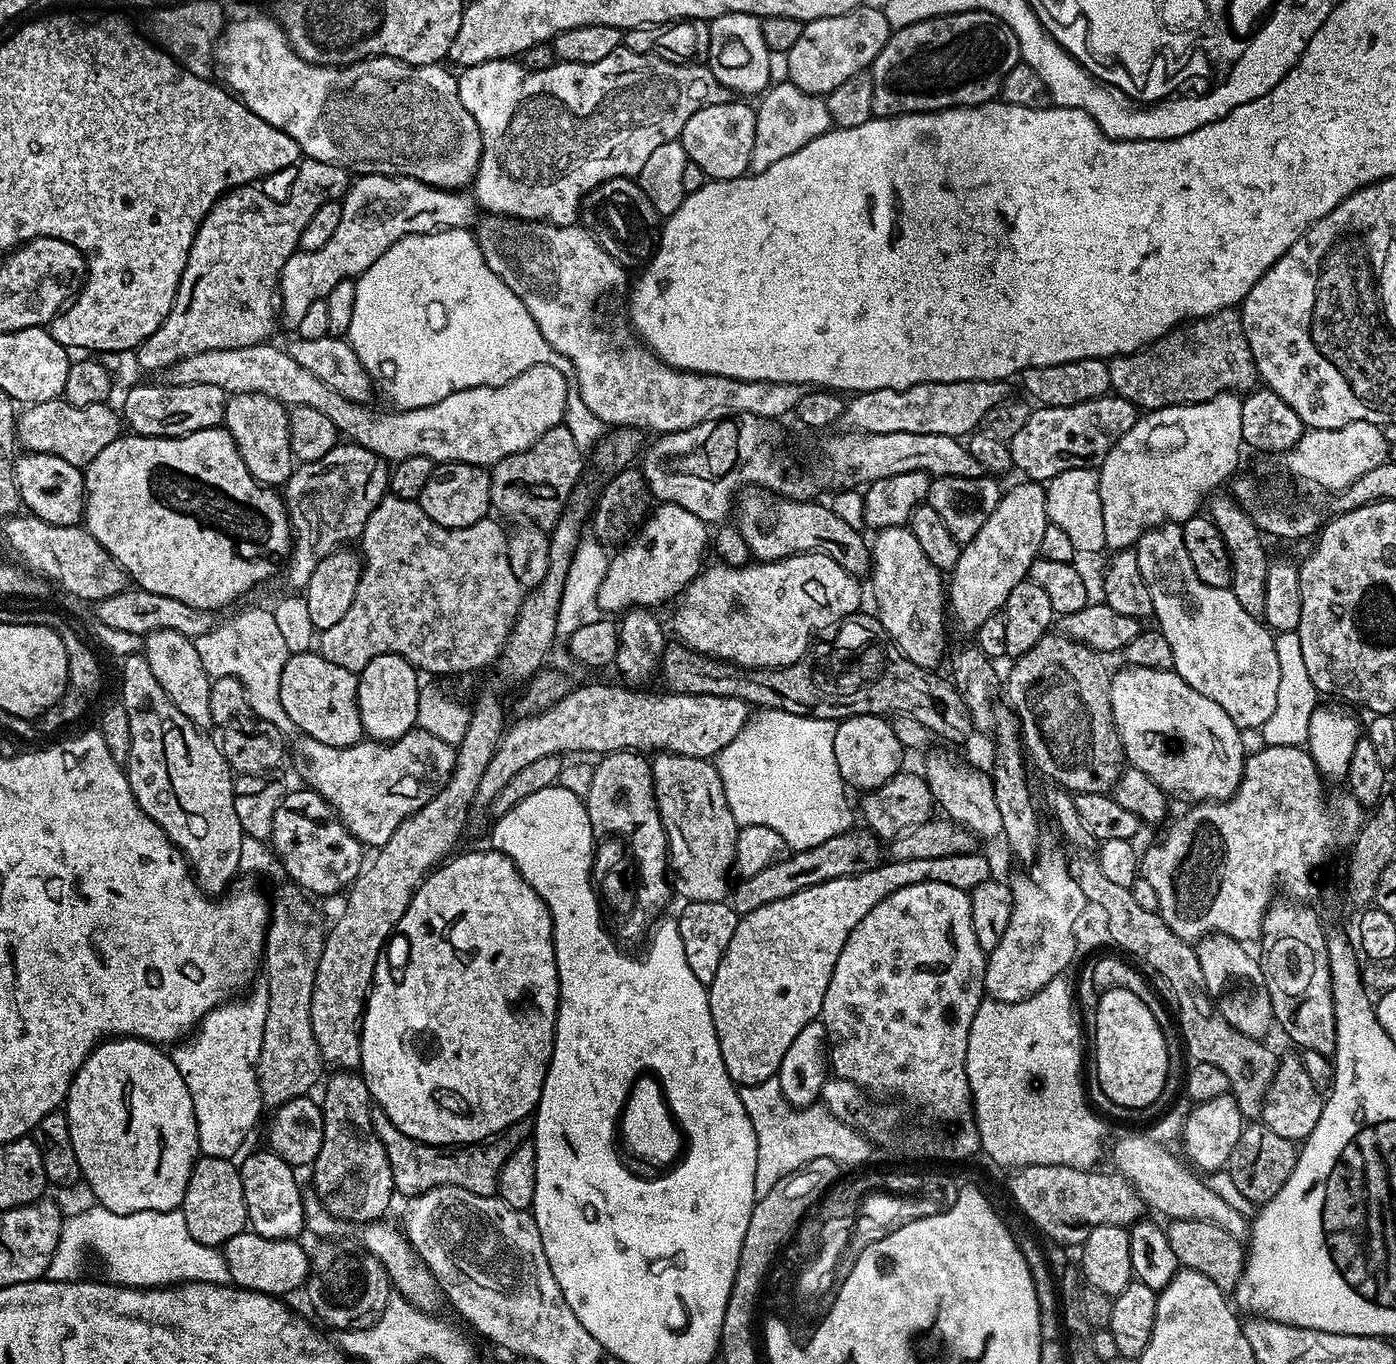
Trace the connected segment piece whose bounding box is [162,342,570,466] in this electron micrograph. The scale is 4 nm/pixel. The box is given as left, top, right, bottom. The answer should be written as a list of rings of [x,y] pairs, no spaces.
[[[265,342],[230,350],[208,350],[202,354],[190,354],[190,358],[182,358],[174,362],[174,366],[164,369],[162,380],[163,383],[174,386],[190,386],[191,384],[218,386],[226,394],[237,392],[266,394],[289,409],[311,406],[314,410],[322,410],[322,414],[326,414],[326,418],[334,422],[337,433],[341,437],[347,438],[351,443],[360,444],[366,450],[379,456],[381,460],[389,462],[421,456],[430,458],[434,462],[462,462],[463,464],[491,466],[497,464],[502,458],[510,458],[510,454],[518,454],[534,446],[534,442],[538,442],[538,438],[542,438],[548,430],[554,430],[559,424],[565,423],[568,414],[569,377],[564,376],[562,370],[554,370],[554,366],[549,364],[530,366],[530,370],[518,374],[518,378],[502,386],[458,390],[442,398],[442,402],[434,402],[434,406],[374,412],[368,408],[370,406],[367,403],[346,398],[338,394],[338,390],[330,390],[330,386],[326,386],[322,378],[314,378],[314,374],[298,366],[298,362],[294,362],[294,358],[290,358],[290,354],[283,347],[275,348],[274,345],[275,343]]]

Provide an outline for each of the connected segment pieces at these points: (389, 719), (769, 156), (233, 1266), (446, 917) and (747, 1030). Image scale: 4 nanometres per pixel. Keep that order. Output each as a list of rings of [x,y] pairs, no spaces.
[[[382,654],[358,673],[358,714],[367,739],[387,742],[402,738],[417,727],[418,698],[422,687],[418,670],[398,654]]]
[[[791,82],[783,83],[773,83],[759,97],[756,108],[754,154],[750,154],[752,172],[761,172],[774,166],[774,162],[794,154],[794,150],[802,150],[806,142],[826,134],[833,127],[832,115],[825,97],[812,96],[808,92],[798,90],[798,86],[794,86]]]
[[[251,1230],[234,1234],[234,1238],[230,1238],[222,1245],[229,1281],[235,1287],[245,1288],[251,1292],[288,1298],[292,1291],[299,1287],[301,1289],[307,1283],[311,1268],[311,1255],[299,1244],[296,1240],[262,1238],[262,1234]]]
[[[487,850],[488,852],[464,852],[453,855],[447,862],[441,863],[428,877],[420,883],[420,889],[414,894],[414,898],[410,902],[410,906],[406,906],[406,914],[402,914],[398,925],[398,932],[408,939],[408,961],[404,964],[404,969],[400,972],[397,980],[388,980],[384,984],[385,992],[380,986],[373,987],[368,1003],[364,1010],[364,1025],[360,1031],[360,1041],[362,1042],[362,1058],[360,1059],[359,1073],[363,1076],[366,1086],[370,1090],[375,1107],[382,1109],[386,1114],[386,1118],[390,1118],[390,1122],[394,1122],[394,1126],[398,1126],[398,1130],[402,1130],[402,1134],[406,1134],[410,1138],[420,1140],[423,1144],[439,1144],[441,1146],[459,1146],[461,1144],[479,1144],[485,1140],[490,1140],[494,1136],[505,1132],[510,1126],[514,1126],[514,1122],[519,1120],[527,1120],[536,1111],[536,1104],[540,1101],[542,1094],[542,1086],[544,1079],[548,1073],[550,1066],[550,1058],[552,1057],[552,1047],[554,1046],[554,1034],[556,1033],[556,1015],[558,1014],[558,1006],[560,1005],[560,983],[558,982],[558,962],[554,958],[554,938],[552,937],[552,915],[546,906],[546,902],[538,893],[530,886],[530,882],[526,882],[526,878],[522,878],[522,874],[514,866],[514,862],[510,862],[510,858],[506,858],[504,854],[495,850]]]
[[[982,852],[884,862],[879,868],[853,876],[830,878],[830,882],[818,882],[818,886],[806,886],[806,890],[798,890],[798,894],[790,894],[790,898],[778,898],[778,902],[770,902],[770,906],[761,906],[741,916],[734,938],[730,938],[726,954],[722,954],[718,974],[714,974],[714,982],[706,986],[722,1062],[726,1062],[726,1070],[736,1085],[766,1082],[779,1072],[782,1058],[786,1058],[786,1050],[790,1050],[794,1038],[802,1034],[802,1026],[819,1017],[822,998],[826,998],[826,986],[830,986],[830,974],[834,974],[834,962],[838,962],[838,954],[842,954],[846,938],[850,938],[854,926],[858,926],[858,922],[862,922],[862,918],[866,918],[882,898],[894,890],[902,890],[902,886],[914,886],[918,882],[946,882],[965,890],[977,888],[993,875],[992,864]]]

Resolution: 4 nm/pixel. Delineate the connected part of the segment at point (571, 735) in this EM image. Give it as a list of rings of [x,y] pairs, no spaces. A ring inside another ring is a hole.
[[[588,684],[585,688],[578,689],[575,687],[545,712],[517,719],[517,724],[513,728],[511,725],[500,739],[494,758],[490,758],[490,766],[486,766],[486,774],[482,774],[482,782],[478,782],[475,807],[487,809],[498,792],[510,782],[510,778],[514,778],[518,770],[530,766],[530,762],[538,762],[538,758],[547,756],[560,756],[565,754],[564,752],[673,752],[686,754],[690,758],[712,760],[719,756],[723,748],[730,746],[734,738],[738,738],[738,734],[748,725],[750,719],[749,704],[738,698],[714,694],[678,694],[667,690],[660,690],[657,696],[650,696],[644,692],[646,690],[637,690],[632,686],[623,687],[619,688],[616,684]]]

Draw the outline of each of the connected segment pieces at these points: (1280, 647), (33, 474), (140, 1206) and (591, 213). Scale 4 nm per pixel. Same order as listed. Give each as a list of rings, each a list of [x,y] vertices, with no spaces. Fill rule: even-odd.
[[[1281,632],[1275,635],[1275,650],[1278,655],[1278,699],[1273,714],[1260,729],[1261,740],[1266,746],[1302,746],[1308,741],[1309,720],[1320,702],[1320,694],[1310,681],[1306,662],[1302,659],[1301,640],[1296,632]]]
[[[24,452],[16,461],[20,503],[31,515],[54,526],[77,526],[84,518],[84,474],[54,454]]]
[[[133,1036],[97,1044],[70,1082],[66,1111],[74,1158],[78,1158],[83,1183],[88,1183],[99,1207],[114,1210],[114,1214],[134,1214],[142,1210],[174,1212],[183,1205],[190,1174],[200,1156],[198,1126],[190,1090],[186,1090],[178,1066],[161,1045]]]
[[[626,176],[602,182],[593,192],[587,192],[580,203],[578,220],[592,233],[606,254],[625,266],[643,265],[651,260],[662,227],[662,217],[654,210],[650,198],[646,198],[635,179]]]

